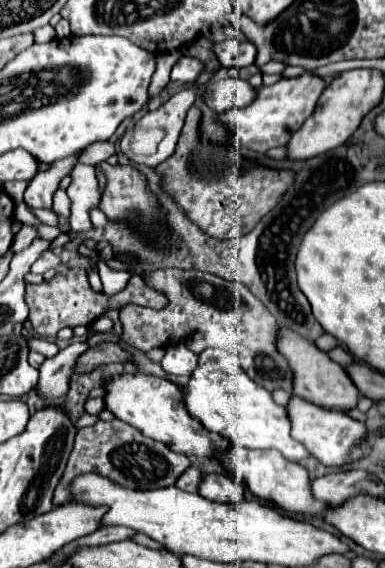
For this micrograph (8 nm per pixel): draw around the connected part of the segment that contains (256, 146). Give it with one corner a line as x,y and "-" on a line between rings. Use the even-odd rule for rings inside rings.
302,74
298,78
282,78
272,86
258,88
258,98
250,106
224,112
218,116
218,120
228,126
228,130
236,136
236,140
242,146
246,146
254,152
266,152
276,146
286,146
290,142
292,134
312,114
312,110
318,102
318,96
324,88
326,88
324,80
314,74

